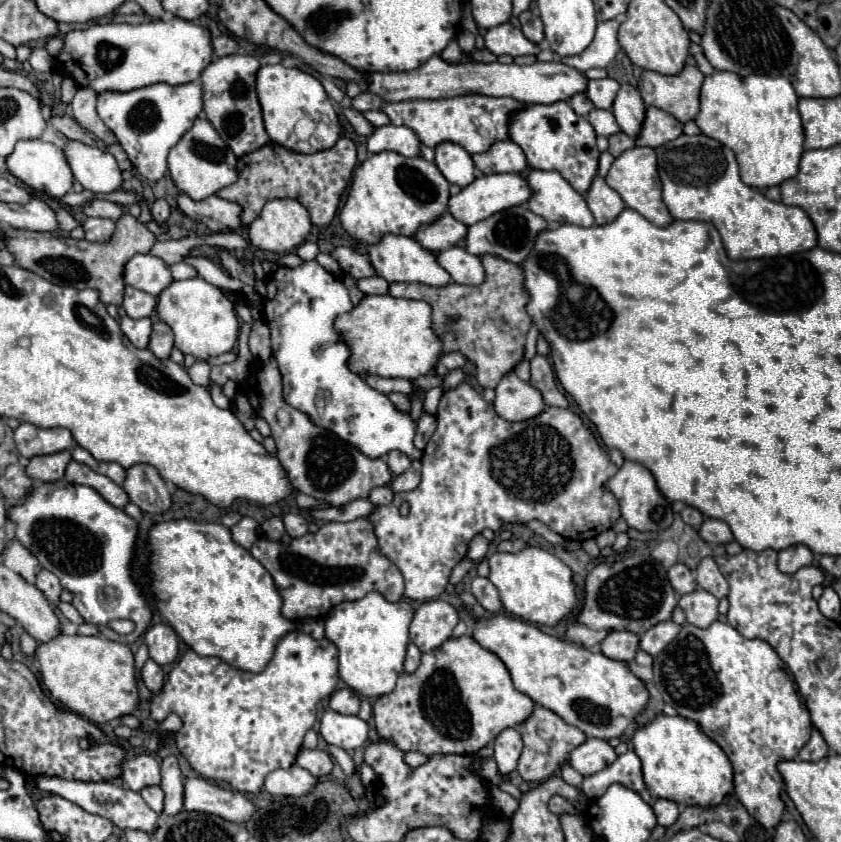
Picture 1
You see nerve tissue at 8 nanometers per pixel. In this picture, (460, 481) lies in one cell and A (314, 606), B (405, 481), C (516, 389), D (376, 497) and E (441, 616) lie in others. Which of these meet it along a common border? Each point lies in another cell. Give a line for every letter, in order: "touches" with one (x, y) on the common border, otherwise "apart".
A: touches (386, 556)
B: touches (418, 484)
C: touches (514, 421)
D: touches (383, 504)
E: touches (428, 600)

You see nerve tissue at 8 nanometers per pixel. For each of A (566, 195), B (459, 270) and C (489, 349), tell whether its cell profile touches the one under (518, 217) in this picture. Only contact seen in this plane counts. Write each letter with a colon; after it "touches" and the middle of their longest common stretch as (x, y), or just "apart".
A: touches (536, 214)
B: touches (469, 251)
C: touches (501, 258)

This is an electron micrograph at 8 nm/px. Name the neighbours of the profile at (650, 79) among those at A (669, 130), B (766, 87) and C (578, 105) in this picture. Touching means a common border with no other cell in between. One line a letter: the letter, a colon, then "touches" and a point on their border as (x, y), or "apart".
A: touches (665, 111)
B: touches (699, 97)
C: apart

